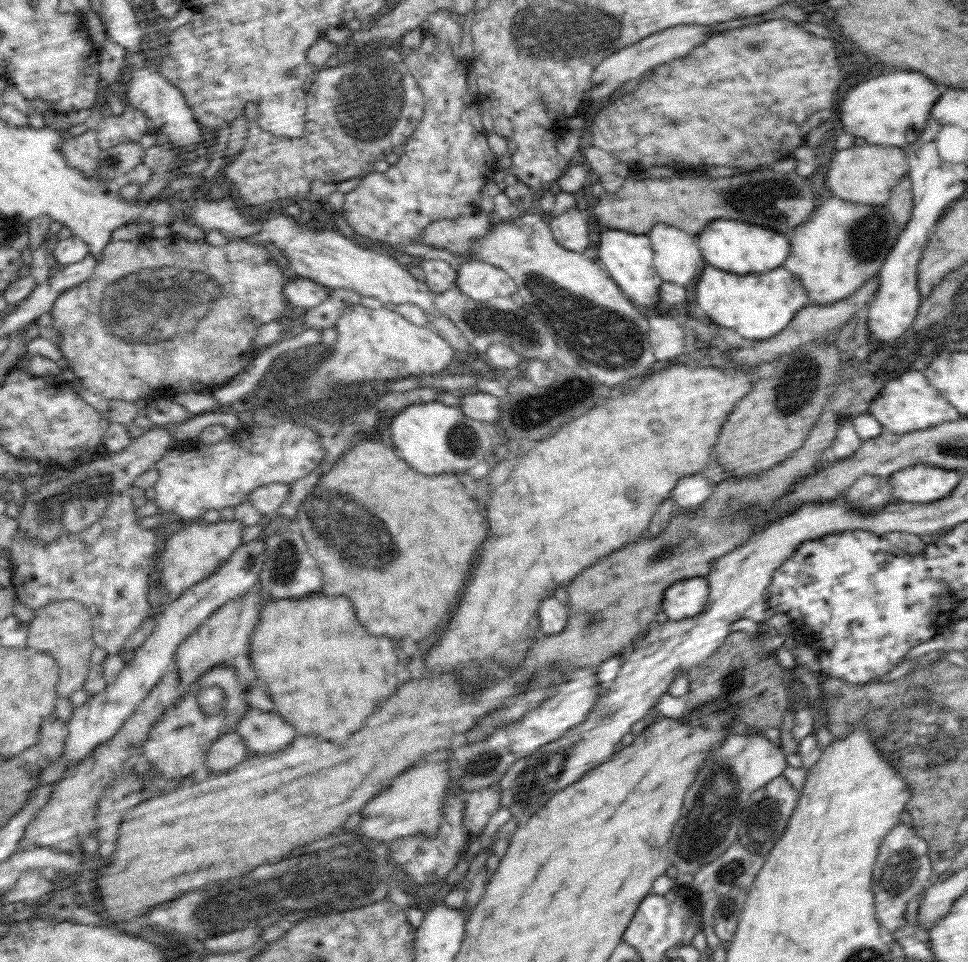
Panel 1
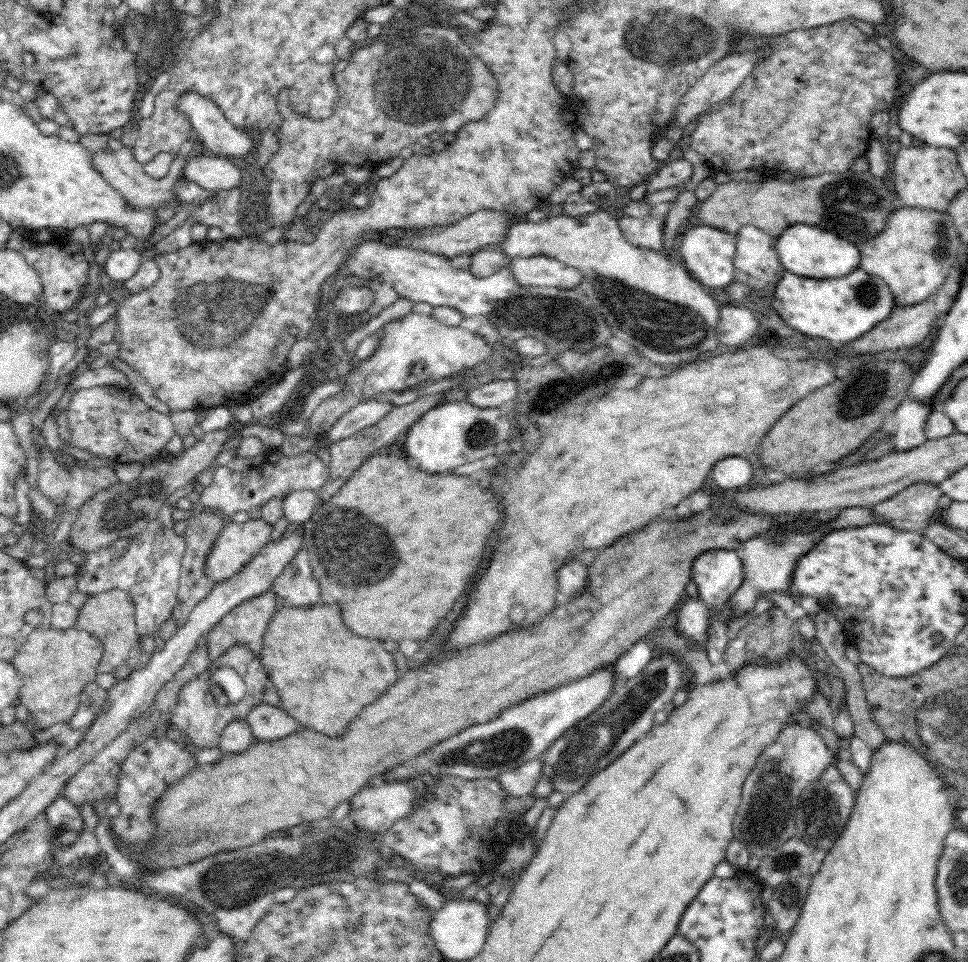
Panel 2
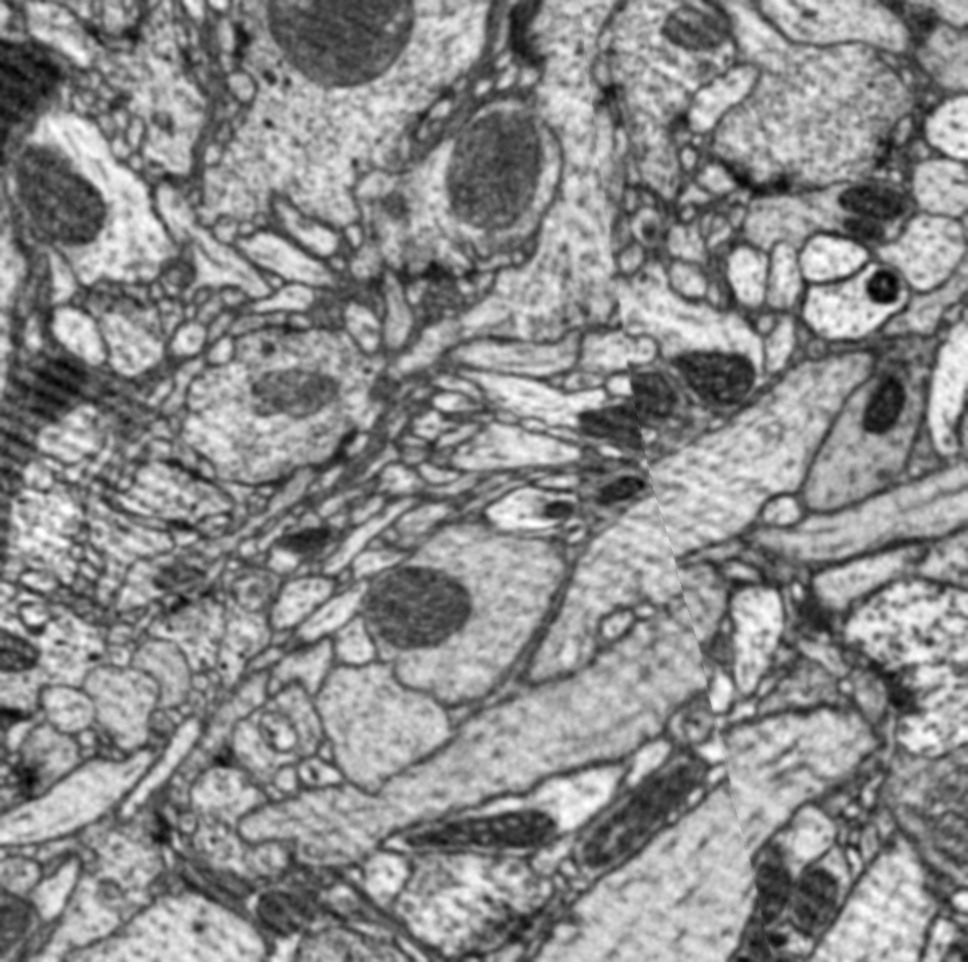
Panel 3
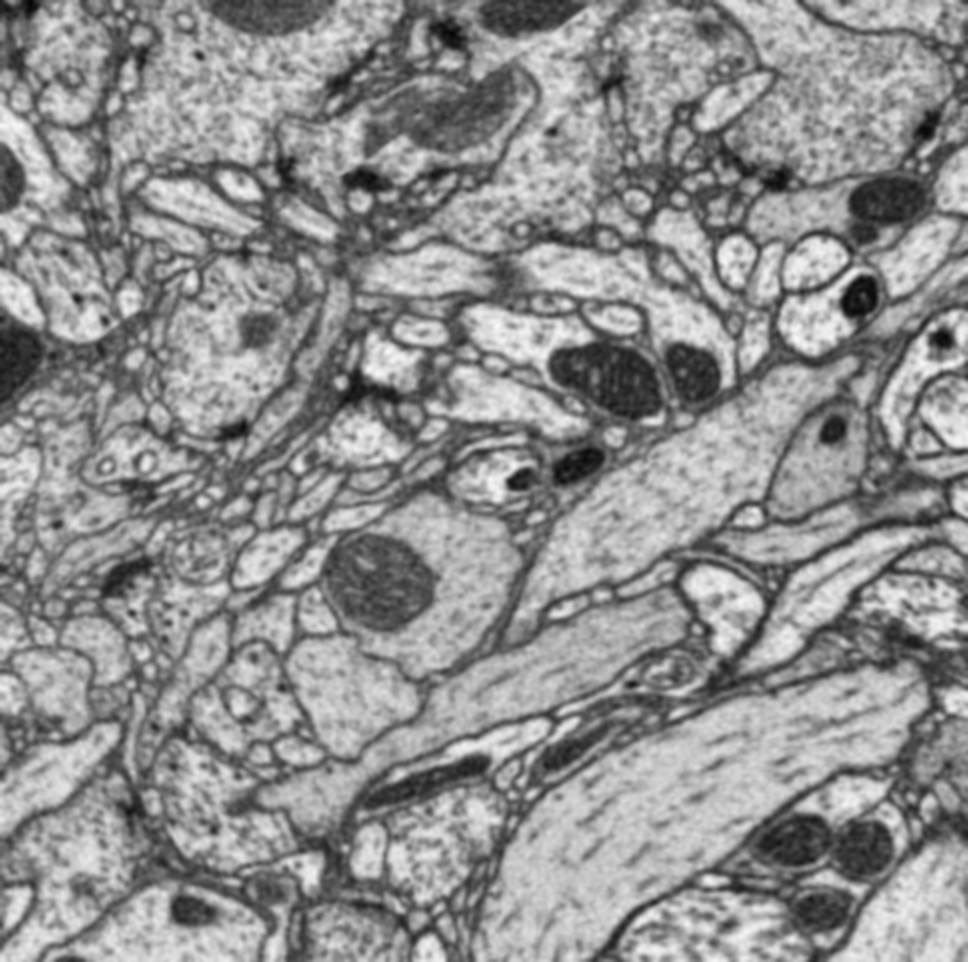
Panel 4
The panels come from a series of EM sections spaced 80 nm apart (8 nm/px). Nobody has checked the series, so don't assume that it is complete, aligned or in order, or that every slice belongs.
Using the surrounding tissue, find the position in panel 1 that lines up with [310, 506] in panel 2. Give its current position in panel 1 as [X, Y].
[298, 493]

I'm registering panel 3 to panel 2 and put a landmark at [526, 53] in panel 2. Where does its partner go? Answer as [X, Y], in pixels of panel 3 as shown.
[580, 95]

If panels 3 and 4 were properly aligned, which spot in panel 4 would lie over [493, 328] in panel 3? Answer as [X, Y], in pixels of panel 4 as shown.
[439, 240]

